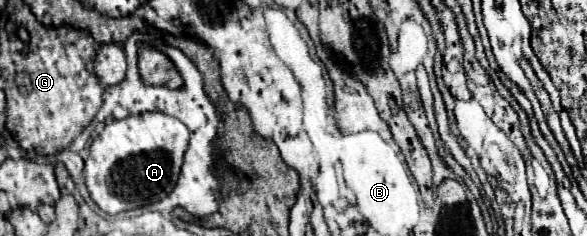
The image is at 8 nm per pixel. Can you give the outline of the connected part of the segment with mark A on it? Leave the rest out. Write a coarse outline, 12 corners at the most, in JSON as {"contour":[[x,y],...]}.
{"contour":[[161,112],[109,122],[85,160],[107,214],[177,184],[187,126]]}

